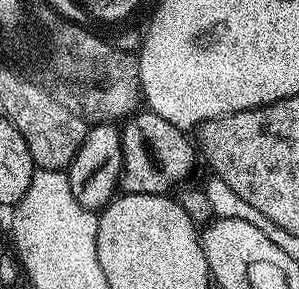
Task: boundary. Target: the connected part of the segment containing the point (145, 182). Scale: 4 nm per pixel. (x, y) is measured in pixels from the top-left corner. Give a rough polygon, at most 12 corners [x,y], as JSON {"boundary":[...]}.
{"boundary":[[146,108],[121,123],[120,186],[166,194],[189,179],[187,131]]}

